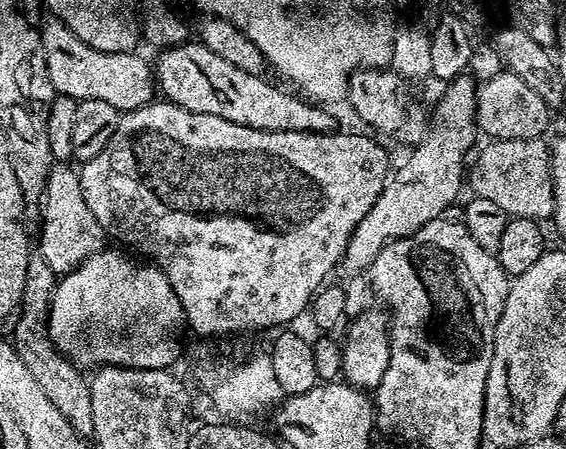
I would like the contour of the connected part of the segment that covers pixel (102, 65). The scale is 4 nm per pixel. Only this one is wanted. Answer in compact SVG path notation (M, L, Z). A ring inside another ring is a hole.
M63 22L41 23L44 60L48 64L50 83L58 94L84 100L105 100L120 112L139 110L156 98L156 74L138 52L100 52L80 40Z

